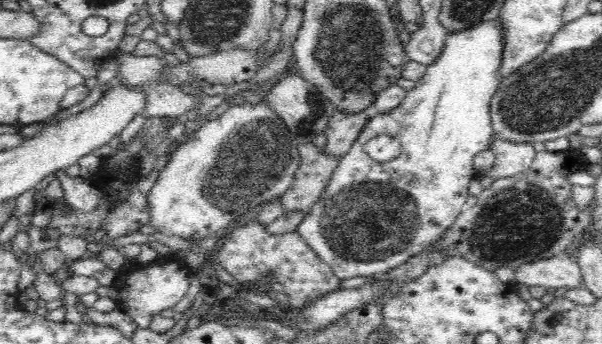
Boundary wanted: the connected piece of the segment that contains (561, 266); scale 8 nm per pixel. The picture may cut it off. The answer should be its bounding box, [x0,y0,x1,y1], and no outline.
[515,256,584,289]

